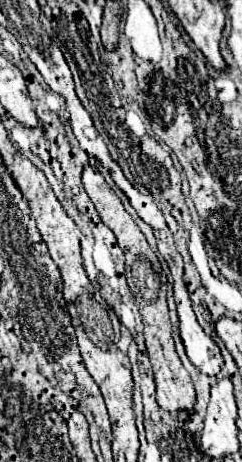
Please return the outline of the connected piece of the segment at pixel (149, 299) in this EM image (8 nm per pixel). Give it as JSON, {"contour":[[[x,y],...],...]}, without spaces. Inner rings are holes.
{"contour":[[[88,163],[82,169],[82,185],[84,185],[88,197],[92,199],[96,211],[100,213],[102,223],[112,229],[112,233],[118,239],[120,249],[126,255],[126,281],[128,281],[128,287],[130,287],[130,291],[134,295],[134,301],[136,301],[136,305],[138,305],[138,309],[142,313],[146,351],[148,351],[148,357],[150,357],[150,363],[152,363],[152,369],[154,369],[154,381],[156,381],[156,401],[166,411],[192,409],[192,405],[196,401],[194,385],[192,385],[190,375],[184,369],[184,365],[182,365],[182,361],[180,361],[180,357],[176,355],[176,349],[174,349],[172,325],[170,325],[170,319],[168,319],[166,291],[164,291],[164,285],[162,285],[162,279],[160,279],[158,257],[148,247],[146,237],[138,229],[134,219],[126,213],[126,209],[122,207],[120,199],[112,193],[112,189],[104,181],[104,177],[94,167],[90,167]],[[160,291],[162,291],[162,297],[160,297]]]}

